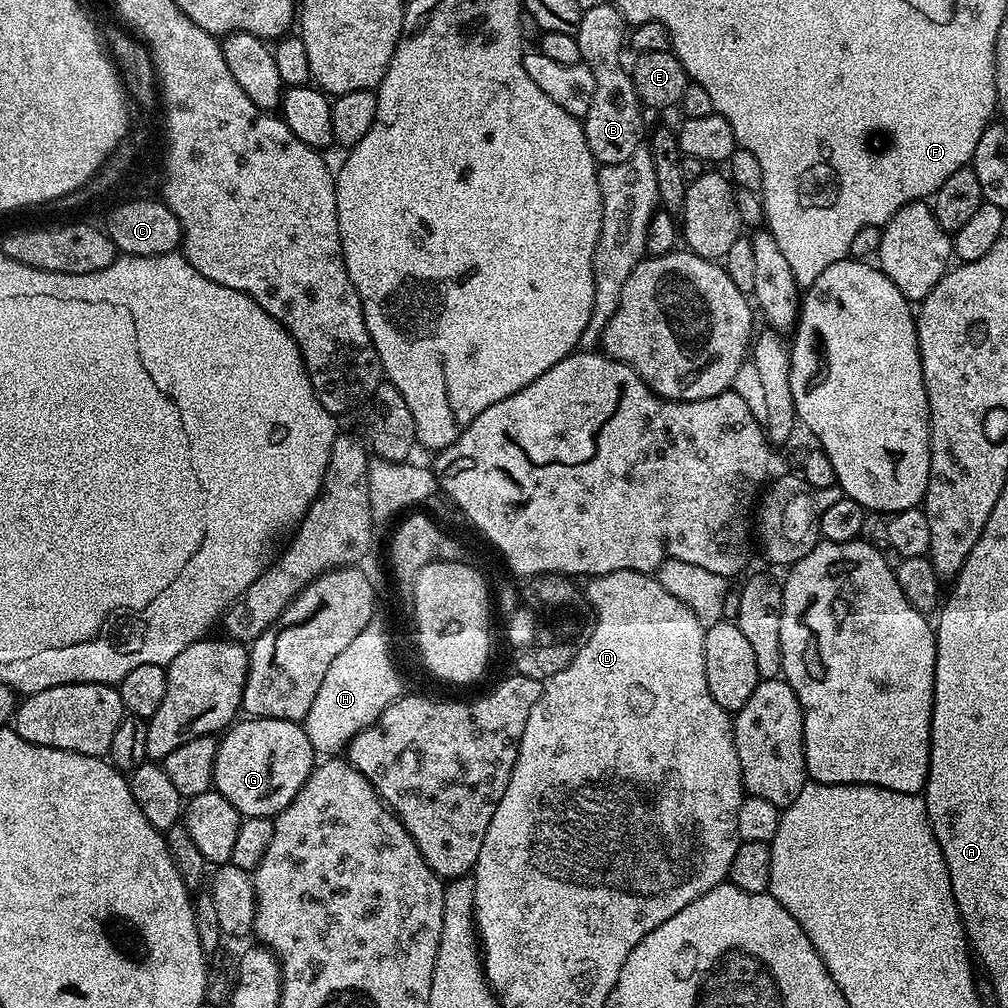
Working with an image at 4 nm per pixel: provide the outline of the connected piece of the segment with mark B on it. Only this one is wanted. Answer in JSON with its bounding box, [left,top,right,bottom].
[575,2,645,166]

